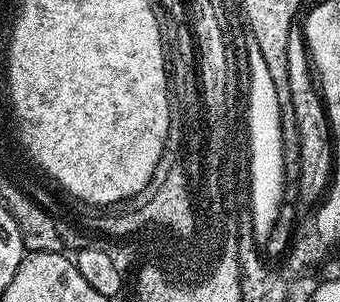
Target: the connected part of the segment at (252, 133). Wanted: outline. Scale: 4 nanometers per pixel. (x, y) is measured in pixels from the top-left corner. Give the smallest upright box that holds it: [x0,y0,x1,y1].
[245,42,285,246]

